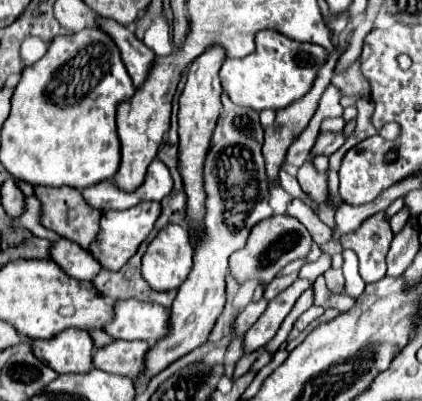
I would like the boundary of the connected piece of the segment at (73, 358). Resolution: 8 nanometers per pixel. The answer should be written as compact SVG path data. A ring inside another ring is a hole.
M68 329L66 333L58 333L52 337L52 341L30 341L36 357L44 361L48 367L52 367L58 375L68 375L68 373L90 373L92 365L92 351L94 343L88 333L82 333L78 329Z

